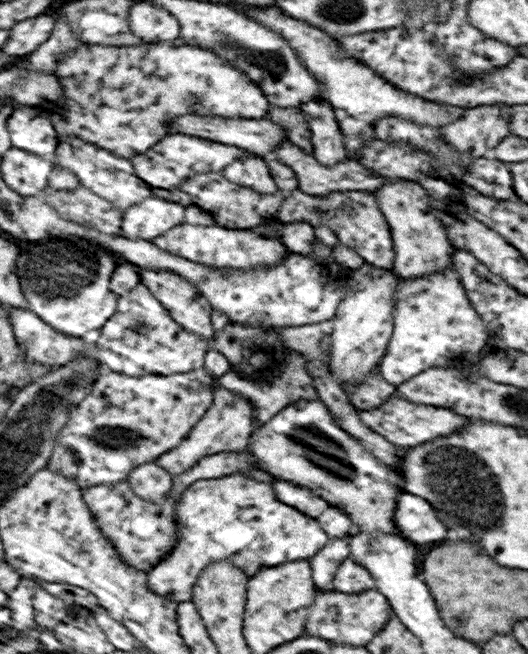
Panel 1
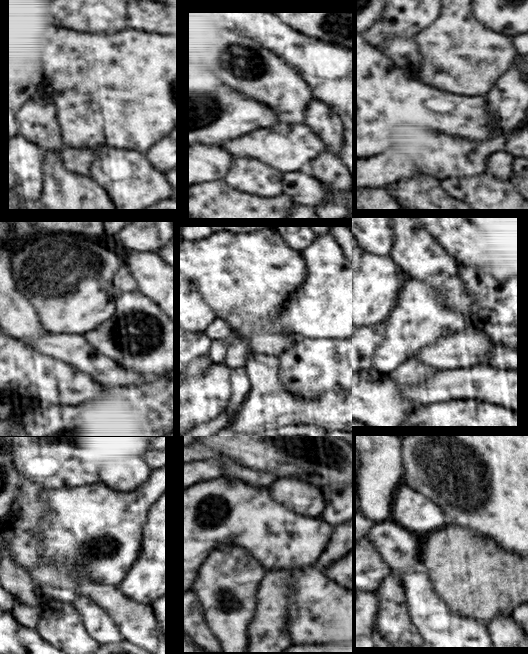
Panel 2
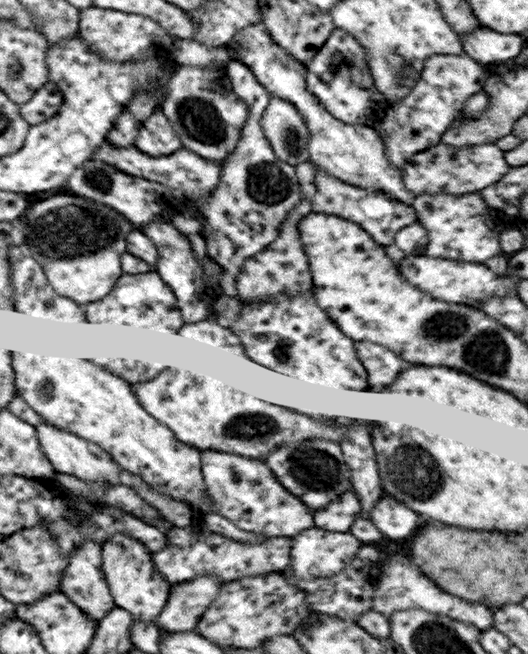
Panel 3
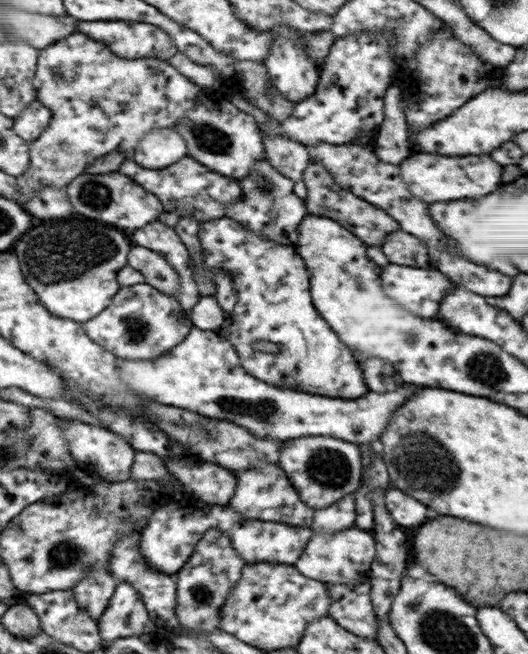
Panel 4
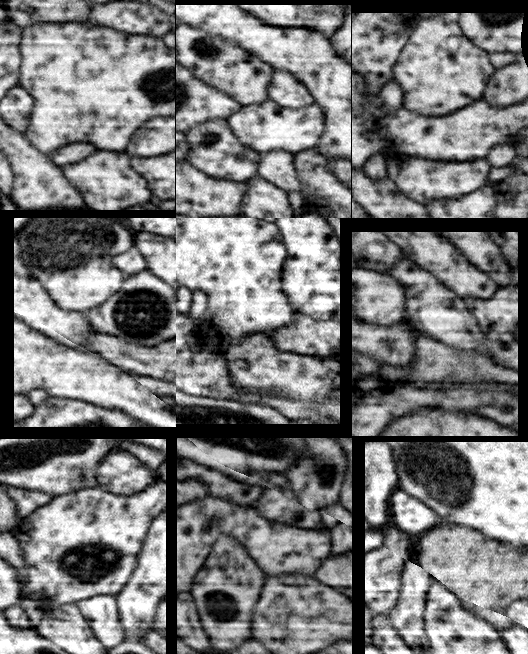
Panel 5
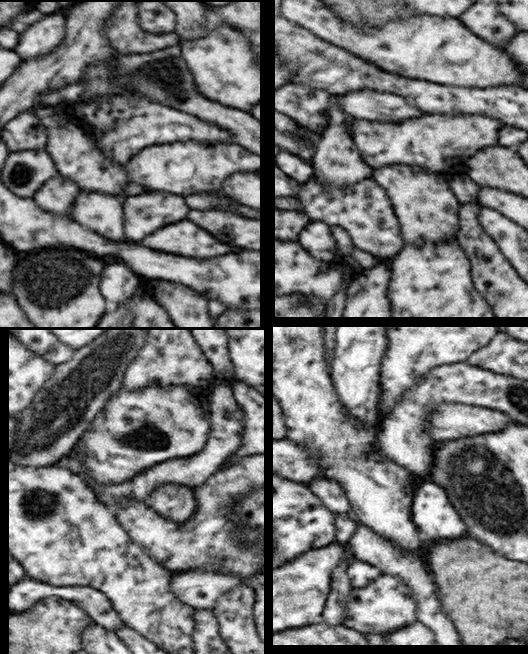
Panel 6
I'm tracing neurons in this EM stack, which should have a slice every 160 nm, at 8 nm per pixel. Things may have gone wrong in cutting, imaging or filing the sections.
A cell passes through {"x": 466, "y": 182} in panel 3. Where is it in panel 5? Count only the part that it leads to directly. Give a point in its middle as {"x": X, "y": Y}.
{"x": 421, "y": 180}

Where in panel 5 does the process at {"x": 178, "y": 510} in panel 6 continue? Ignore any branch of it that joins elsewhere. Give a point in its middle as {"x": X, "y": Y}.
{"x": 122, "y": 474}

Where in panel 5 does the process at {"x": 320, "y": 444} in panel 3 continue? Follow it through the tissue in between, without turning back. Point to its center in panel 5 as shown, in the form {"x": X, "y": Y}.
{"x": 318, "y": 478}

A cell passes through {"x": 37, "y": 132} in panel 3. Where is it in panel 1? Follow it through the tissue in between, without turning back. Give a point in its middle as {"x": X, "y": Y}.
{"x": 121, "y": 98}

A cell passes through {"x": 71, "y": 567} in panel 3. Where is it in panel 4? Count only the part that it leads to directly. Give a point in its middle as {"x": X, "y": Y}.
{"x": 94, "y": 590}

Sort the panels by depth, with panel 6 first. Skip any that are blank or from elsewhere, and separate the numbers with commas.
6, 1, 2, 5, 4, 3

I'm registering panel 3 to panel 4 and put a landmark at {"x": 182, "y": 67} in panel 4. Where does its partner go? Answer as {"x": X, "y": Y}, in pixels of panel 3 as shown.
{"x": 184, "y": 54}

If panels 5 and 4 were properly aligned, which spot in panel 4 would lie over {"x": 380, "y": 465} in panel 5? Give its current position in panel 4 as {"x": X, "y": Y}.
{"x": 378, "y": 466}

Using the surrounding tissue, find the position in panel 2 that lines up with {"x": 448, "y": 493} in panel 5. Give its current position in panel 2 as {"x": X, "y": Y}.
{"x": 450, "y": 487}

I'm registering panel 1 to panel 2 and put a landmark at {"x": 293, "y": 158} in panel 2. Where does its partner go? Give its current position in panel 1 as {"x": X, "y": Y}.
{"x": 281, "y": 145}

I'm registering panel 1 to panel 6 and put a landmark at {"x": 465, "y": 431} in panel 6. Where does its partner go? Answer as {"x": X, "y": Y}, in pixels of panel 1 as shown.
{"x": 457, "y": 440}

